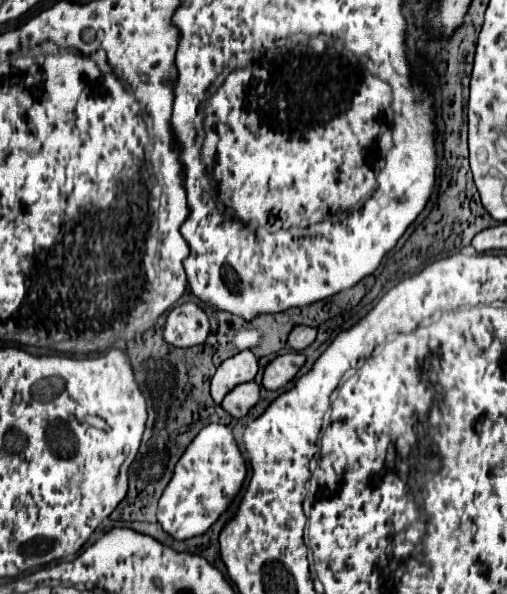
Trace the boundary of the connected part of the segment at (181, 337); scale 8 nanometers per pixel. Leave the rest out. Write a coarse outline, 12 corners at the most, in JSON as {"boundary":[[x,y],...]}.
{"boundary":[[196,303],[168,313],[162,337],[174,347],[204,343],[210,323]]}

